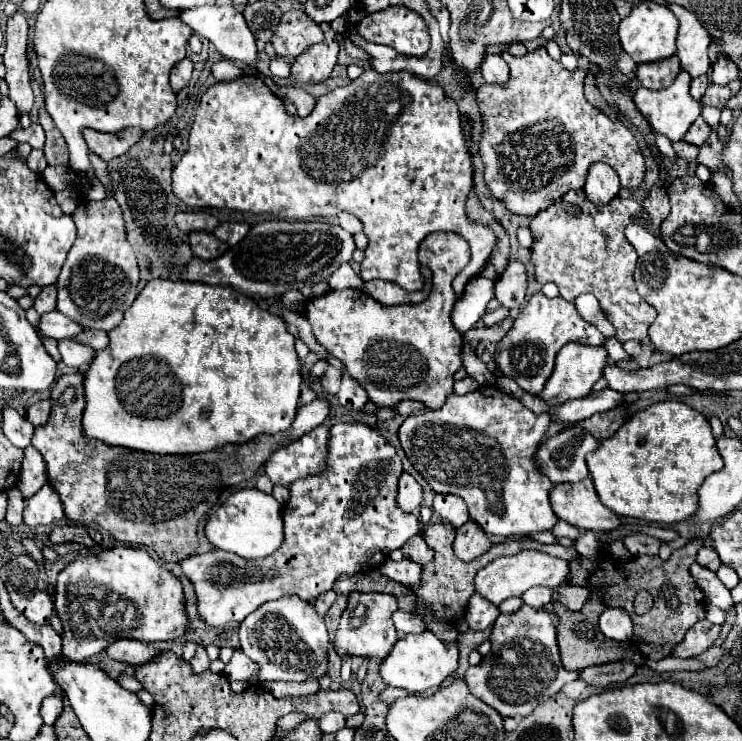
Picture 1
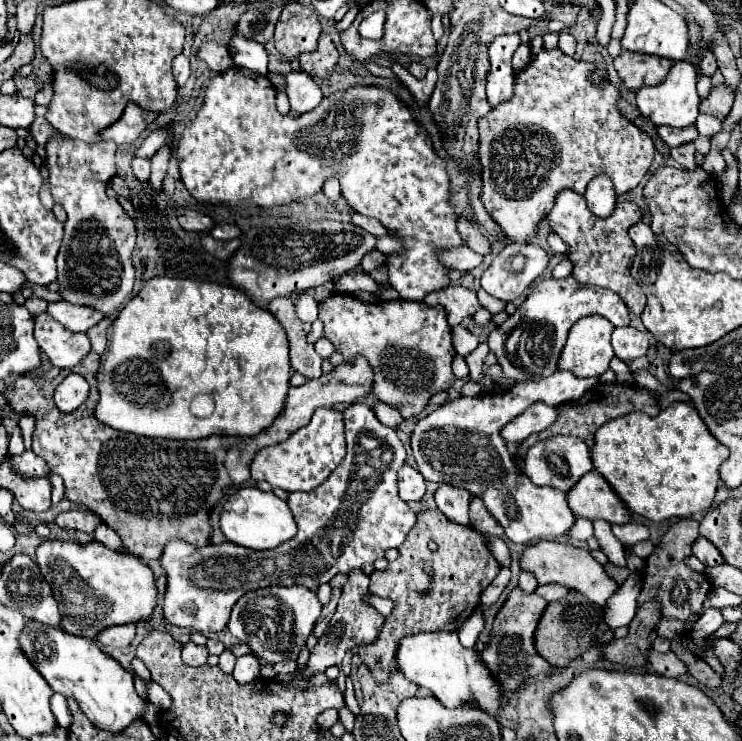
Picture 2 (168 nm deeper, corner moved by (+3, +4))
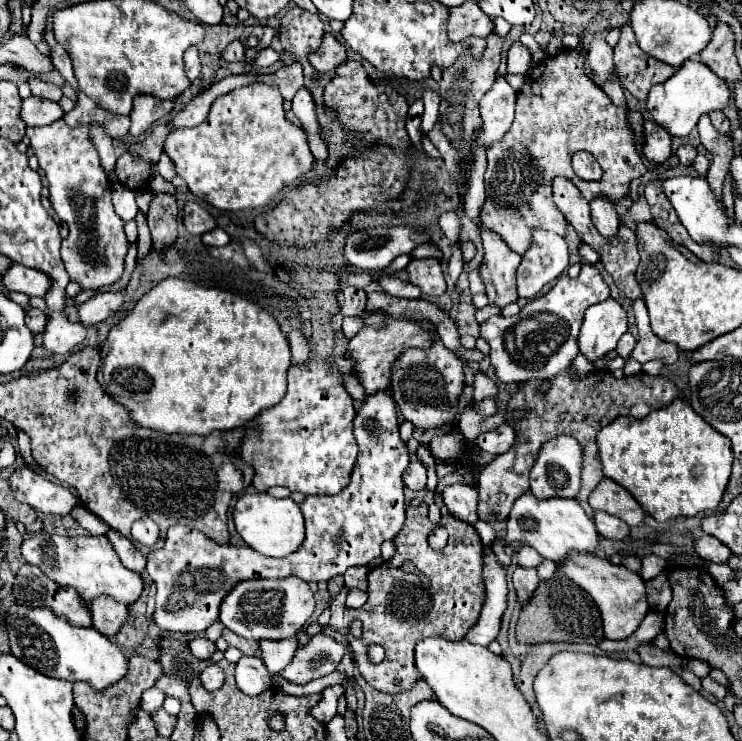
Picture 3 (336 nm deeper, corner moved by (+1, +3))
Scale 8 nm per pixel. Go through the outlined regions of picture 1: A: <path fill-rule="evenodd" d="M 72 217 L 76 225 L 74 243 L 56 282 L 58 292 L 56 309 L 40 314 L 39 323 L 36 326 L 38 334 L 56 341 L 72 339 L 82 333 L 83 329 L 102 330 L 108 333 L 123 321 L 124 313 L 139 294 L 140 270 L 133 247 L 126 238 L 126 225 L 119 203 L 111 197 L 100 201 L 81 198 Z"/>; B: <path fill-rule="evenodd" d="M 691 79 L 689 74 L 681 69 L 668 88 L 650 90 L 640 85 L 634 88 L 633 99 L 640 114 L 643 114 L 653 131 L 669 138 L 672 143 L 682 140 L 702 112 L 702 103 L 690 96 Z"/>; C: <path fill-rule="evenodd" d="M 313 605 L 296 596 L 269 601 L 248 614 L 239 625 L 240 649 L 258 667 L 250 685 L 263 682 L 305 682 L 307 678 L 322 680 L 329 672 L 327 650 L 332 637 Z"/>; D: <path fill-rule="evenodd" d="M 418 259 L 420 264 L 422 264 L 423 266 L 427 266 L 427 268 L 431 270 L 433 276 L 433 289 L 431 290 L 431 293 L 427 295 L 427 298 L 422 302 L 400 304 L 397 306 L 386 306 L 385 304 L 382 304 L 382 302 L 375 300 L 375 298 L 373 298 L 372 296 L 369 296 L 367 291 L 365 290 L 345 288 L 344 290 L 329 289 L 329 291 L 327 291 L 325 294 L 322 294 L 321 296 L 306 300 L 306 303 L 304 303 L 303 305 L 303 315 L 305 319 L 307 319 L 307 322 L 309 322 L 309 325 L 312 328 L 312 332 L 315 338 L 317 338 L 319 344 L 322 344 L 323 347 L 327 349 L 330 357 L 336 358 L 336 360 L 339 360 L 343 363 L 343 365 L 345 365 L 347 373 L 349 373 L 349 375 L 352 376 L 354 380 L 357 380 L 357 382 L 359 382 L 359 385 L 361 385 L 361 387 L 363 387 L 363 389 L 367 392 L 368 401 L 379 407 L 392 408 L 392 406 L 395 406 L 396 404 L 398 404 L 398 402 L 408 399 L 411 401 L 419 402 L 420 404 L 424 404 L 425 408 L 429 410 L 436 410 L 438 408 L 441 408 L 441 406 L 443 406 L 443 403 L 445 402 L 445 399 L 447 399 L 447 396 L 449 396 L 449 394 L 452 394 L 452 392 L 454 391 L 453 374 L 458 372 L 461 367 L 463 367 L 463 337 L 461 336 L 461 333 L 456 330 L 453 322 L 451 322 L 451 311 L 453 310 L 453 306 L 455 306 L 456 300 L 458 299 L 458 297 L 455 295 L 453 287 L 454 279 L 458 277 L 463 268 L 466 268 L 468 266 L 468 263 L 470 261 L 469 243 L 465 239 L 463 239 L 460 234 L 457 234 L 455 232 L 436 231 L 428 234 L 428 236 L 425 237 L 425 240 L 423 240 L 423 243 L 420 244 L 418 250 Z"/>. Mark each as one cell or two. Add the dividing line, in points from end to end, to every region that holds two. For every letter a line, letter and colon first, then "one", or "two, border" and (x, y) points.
A: two, border (56, 309), (73, 319), (83, 328)
B: one
C: one
D: one

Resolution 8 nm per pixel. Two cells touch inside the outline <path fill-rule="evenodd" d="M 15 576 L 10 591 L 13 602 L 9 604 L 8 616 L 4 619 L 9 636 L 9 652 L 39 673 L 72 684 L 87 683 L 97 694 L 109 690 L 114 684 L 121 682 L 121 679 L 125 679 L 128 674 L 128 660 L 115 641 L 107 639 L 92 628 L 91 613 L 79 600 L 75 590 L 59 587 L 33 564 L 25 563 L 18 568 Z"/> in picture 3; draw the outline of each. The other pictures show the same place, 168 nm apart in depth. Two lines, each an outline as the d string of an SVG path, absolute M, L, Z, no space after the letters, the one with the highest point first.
M25 563L16 571L14 585L10 591L13 604L28 606L31 608L48 607L57 617L63 617L66 622L78 627L91 627L91 613L87 606L79 600L75 590L59 587L52 579L46 577L38 566Z
M9 604L5 624L9 636L9 652L39 673L72 684L83 682L101 694L128 674L128 660L118 644L91 627L78 627L57 617L48 607L31 608Z

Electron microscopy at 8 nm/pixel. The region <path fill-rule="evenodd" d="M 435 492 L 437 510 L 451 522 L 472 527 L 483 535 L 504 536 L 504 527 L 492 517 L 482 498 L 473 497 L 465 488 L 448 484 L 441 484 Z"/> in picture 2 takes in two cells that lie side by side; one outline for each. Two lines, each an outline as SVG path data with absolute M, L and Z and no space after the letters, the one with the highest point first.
M441 484L434 494L437 510L441 510L445 518L461 524L461 526L471 527L469 518L469 505L472 494L465 488Z
M472 497L469 505L469 518L472 529L483 535L504 536L505 530L484 505L479 497Z

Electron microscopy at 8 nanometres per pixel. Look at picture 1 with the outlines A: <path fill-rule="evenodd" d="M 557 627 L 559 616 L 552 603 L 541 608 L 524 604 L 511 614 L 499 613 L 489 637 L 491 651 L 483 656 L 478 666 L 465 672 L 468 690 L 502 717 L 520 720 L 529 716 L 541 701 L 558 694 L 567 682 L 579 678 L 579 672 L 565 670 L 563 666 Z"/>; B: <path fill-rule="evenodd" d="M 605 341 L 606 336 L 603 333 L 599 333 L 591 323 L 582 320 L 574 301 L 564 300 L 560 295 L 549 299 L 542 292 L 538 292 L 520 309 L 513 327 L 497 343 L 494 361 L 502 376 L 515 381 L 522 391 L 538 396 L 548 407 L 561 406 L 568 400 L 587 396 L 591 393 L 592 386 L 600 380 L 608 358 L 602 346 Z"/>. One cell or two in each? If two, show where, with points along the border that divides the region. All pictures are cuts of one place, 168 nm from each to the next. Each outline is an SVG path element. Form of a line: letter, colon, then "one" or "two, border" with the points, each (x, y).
A: one
B: two, border (601, 346), (568, 342), (555, 355), (552, 371), (542, 390), (533, 394)

